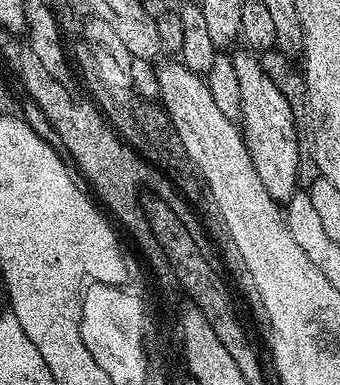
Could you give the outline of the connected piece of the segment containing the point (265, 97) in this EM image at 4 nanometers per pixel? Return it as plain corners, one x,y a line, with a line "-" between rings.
253,52
232,55
235,77
239,80
241,97
241,117
239,129
245,140
245,147
263,180
263,188
271,192
278,204
289,201
292,194
298,193
296,170
299,168
299,126
293,120
291,108
276,84
265,74
258,55

